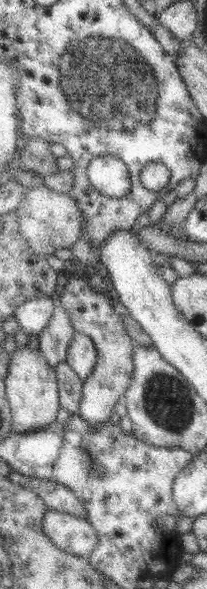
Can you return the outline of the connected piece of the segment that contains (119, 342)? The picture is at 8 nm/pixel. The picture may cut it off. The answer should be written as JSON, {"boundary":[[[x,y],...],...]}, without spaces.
{"boundary":[[[89,277],[70,279],[62,293],[62,304],[65,311],[70,314],[75,331],[88,334],[98,348],[98,363],[94,368],[94,373],[84,382],[79,414],[93,425],[108,423],[110,417],[114,415],[116,403],[124,402],[126,390],[130,389],[130,384],[134,382],[134,370],[136,370],[134,352],[138,344],[130,337],[122,315],[114,311],[112,299],[108,297],[107,292],[94,289]]]}

